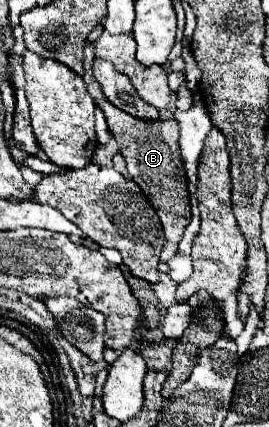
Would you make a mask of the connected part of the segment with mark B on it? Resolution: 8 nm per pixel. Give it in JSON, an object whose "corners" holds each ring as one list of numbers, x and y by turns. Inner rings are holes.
{"corners":[[87,44,84,49,85,75,83,75,83,81,87,83,89,93,95,99,95,105,101,107,101,111,105,113,109,131,119,143,119,153,123,155,123,159,127,163,127,171,131,173,131,179,141,187,141,191,145,193,145,197,151,201,153,209,159,215,159,221,163,225,163,235,165,235,165,245,163,245,163,251,159,257,161,257,161,261,169,261,169,257,175,255,179,239,191,219,187,179,185,179,183,161,179,157,179,145,177,145,179,127,173,119,169,119,169,121,157,119,155,123,141,123,141,119,135,119,135,117,127,115,125,111,119,111,115,105,111,105,105,99,99,83,93,77,91,68,94,59,94,47,92,44]]}

